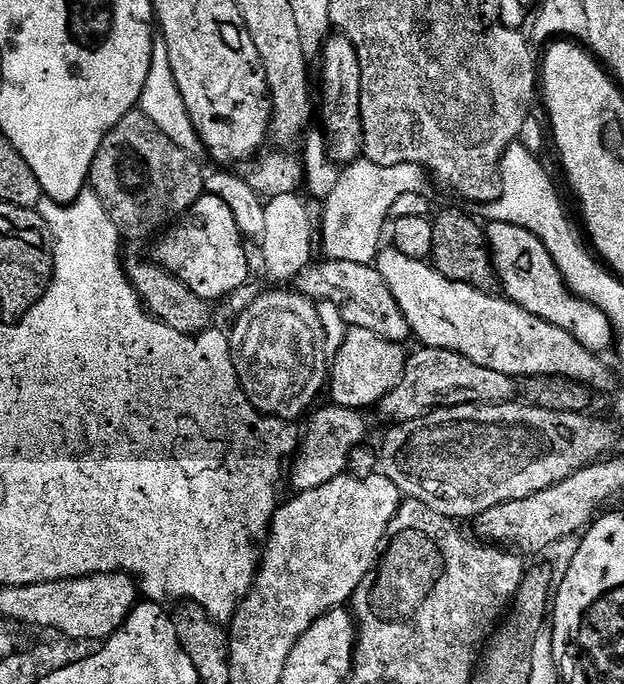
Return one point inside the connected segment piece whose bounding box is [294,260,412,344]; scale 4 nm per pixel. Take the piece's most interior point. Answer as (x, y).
(365, 302)

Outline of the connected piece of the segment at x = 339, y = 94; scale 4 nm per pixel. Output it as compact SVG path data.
M333 35L322 49L324 60L324 129L329 153L337 165L347 166L361 159L364 151L362 130L362 70L354 46L346 37Z

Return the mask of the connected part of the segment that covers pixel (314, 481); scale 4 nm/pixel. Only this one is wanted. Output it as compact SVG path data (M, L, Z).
M317 407L307 417L308 429L303 429L300 447L291 461L292 484L297 493L318 490L318 486L326 486L326 482L345 475L347 468L344 467L347 466L352 451L368 436L368 420L364 417L367 415L363 411L355 408L327 407Z

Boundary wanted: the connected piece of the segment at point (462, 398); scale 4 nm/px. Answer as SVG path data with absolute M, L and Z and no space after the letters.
M423 346L417 347L417 349L416 353L413 351L409 355L400 385L394 390L390 390L390 394L386 394L386 398L381 400L378 405L379 411L384 411L385 418L392 420L388 422L405 424L414 418L422 418L426 414L435 412L437 408L457 408L463 404L502 404L513 399L512 385L514 385L514 380L511 376L478 366L477 363L463 357L462 354L450 350Z

